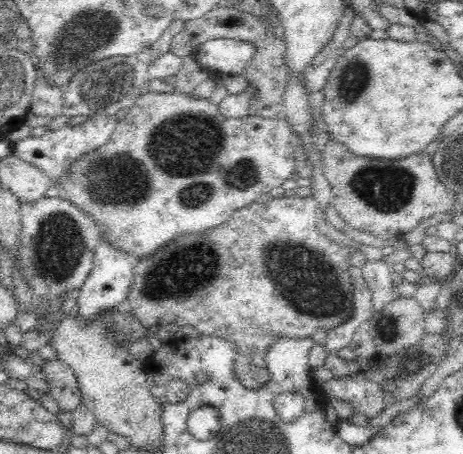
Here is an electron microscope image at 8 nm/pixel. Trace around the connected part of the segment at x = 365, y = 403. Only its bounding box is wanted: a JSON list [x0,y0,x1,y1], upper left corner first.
[321,372,386,418]

